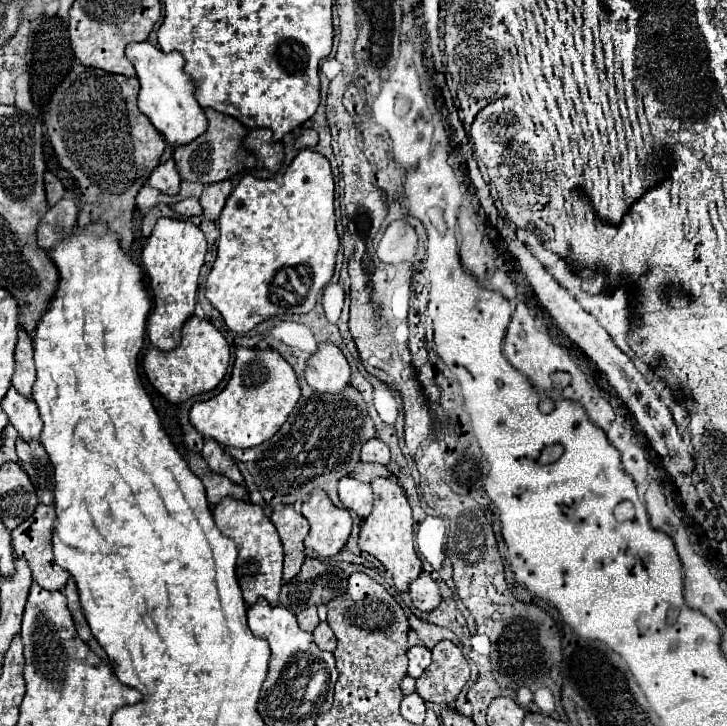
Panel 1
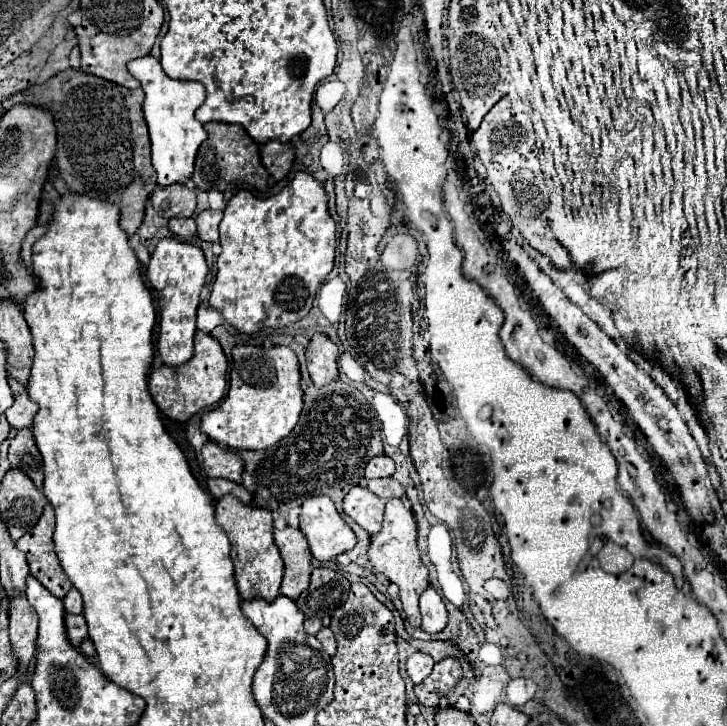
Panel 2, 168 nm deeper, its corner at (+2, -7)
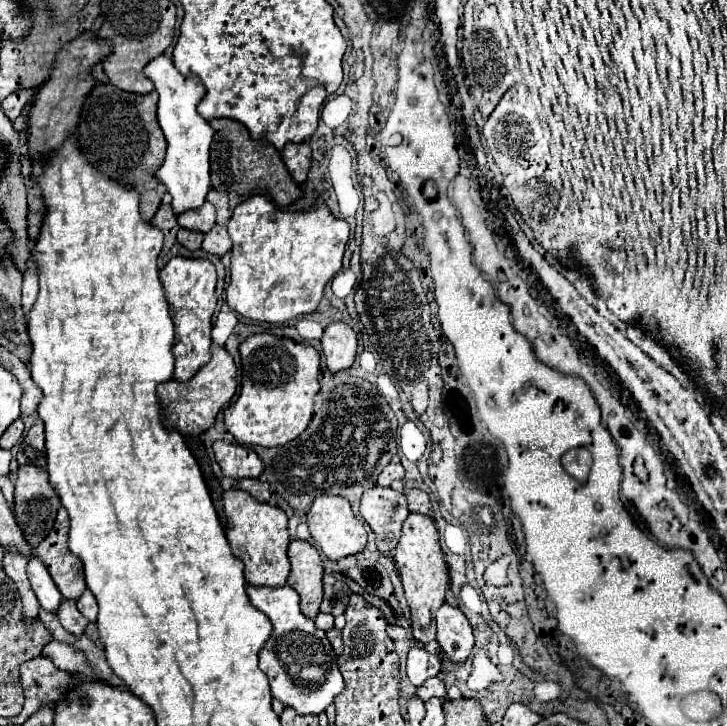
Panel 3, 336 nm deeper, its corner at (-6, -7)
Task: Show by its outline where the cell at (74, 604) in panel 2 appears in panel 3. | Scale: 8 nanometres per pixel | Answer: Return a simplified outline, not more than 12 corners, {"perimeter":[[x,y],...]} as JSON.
{"perimeter":[[90,591],[78,599],[78,611],[96,621],[98,603]]}

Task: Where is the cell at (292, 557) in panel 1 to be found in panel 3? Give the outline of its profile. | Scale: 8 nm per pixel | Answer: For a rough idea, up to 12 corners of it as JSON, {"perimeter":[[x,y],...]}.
{"perimeter":[[306,541],[288,547],[288,585],[314,619],[322,603],[322,559]]}

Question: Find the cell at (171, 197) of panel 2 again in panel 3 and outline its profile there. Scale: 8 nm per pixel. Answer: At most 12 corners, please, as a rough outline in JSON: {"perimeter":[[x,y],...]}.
{"perimeter":[[204,203],[192,213],[182,213],[178,225],[208,233],[216,225],[216,209]]}

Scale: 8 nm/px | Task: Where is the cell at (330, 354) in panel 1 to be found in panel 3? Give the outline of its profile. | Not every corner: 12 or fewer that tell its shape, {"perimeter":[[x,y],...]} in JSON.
{"perimeter":[[344,321],[324,329],[328,369],[338,373],[356,359],[358,337]]}

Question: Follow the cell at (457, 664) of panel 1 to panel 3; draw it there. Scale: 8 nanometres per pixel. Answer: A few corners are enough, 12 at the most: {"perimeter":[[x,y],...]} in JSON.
{"perimeter":[[440,677],[428,679],[418,687],[422,701],[444,699],[446,687]]}

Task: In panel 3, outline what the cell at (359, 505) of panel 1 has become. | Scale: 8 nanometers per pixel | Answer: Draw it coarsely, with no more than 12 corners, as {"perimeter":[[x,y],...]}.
{"perimeter":[[366,489],[360,515],[390,557],[408,517],[404,493]]}

